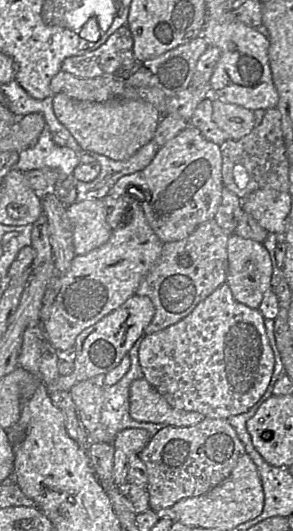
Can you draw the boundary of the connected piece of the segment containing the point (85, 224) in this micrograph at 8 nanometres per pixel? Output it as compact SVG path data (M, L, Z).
M87 199L66 208L72 225L76 255L84 255L106 243L113 230L107 222L103 199Z

